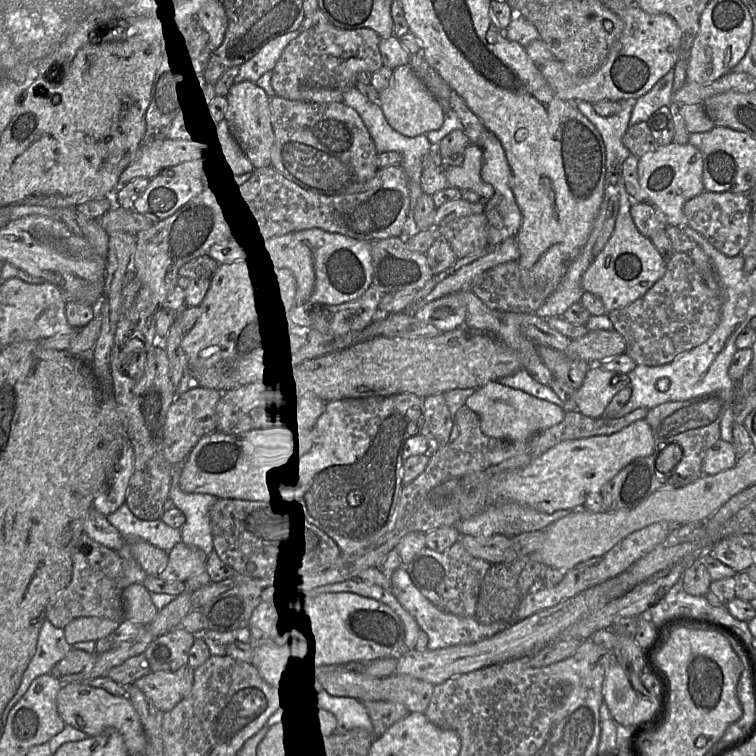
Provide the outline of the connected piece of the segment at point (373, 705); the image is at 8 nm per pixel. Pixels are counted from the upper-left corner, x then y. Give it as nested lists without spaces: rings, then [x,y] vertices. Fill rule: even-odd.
[[[383,700],[361,702],[369,714],[375,737],[381,736],[390,726],[409,713],[409,710],[399,702]]]

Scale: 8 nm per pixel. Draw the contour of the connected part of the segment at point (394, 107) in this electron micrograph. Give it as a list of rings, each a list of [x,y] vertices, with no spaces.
[[[408,65],[394,70],[389,87],[380,94],[380,107],[389,125],[407,137],[438,130],[444,122],[444,108]]]

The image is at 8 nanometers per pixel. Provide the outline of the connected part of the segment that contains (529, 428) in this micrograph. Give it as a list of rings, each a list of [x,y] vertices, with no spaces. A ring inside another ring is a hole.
[[[491,381],[470,395],[465,406],[480,418],[481,429],[489,437],[507,441],[526,441],[533,435],[559,424],[566,411],[547,400],[531,396],[524,391]]]

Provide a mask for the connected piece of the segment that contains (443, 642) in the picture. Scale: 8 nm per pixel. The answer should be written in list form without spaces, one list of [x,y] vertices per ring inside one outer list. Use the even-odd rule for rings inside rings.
[[[403,567],[394,571],[391,582],[392,592],[395,597],[402,607],[414,617],[420,629],[427,634],[427,650],[432,651],[455,645],[473,644],[496,635],[509,625],[500,622],[482,624],[475,617],[460,617],[440,610],[414,586],[409,574]]]

